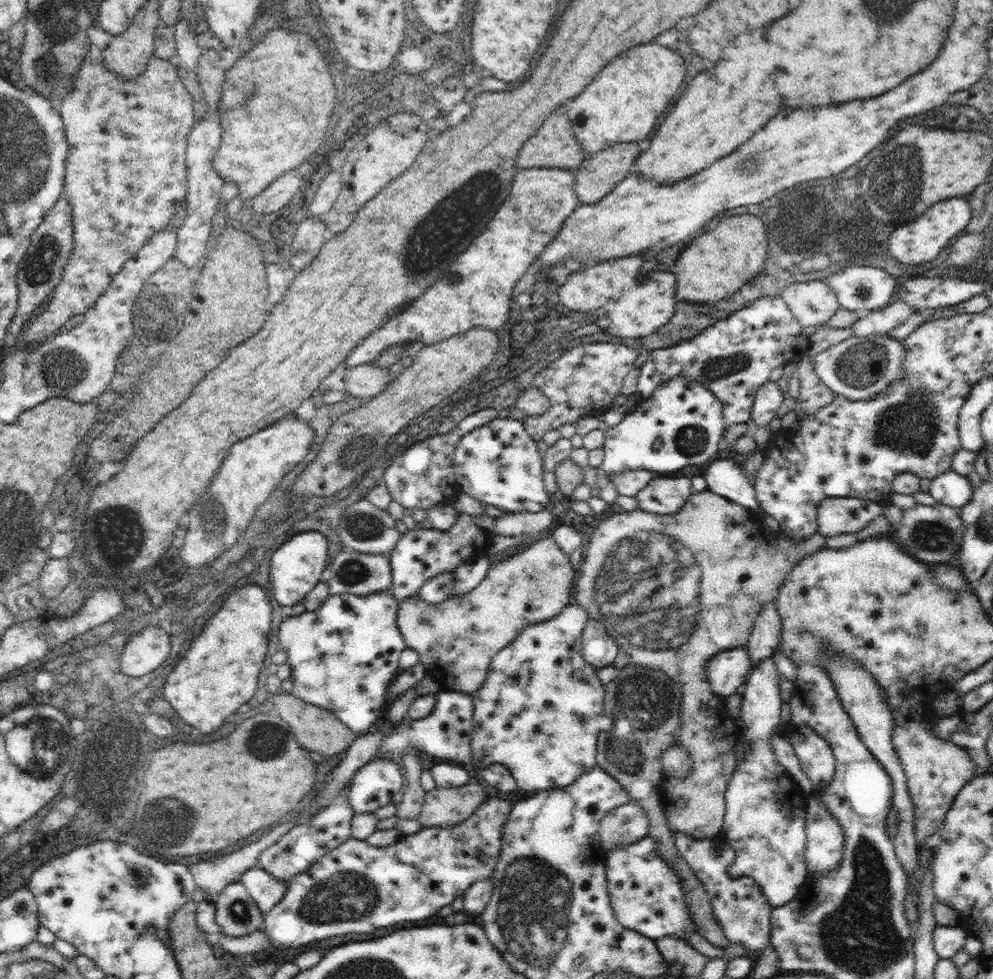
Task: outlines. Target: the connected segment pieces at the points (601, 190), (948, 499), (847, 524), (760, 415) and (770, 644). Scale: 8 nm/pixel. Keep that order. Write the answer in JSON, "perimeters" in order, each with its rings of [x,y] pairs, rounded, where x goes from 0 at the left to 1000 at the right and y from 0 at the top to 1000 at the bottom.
{"perimeters":[[[[623,145],[586,164],[578,193],[584,208],[601,208],[630,182],[645,153],[640,145]]],[[[957,478],[950,484],[945,484],[936,496],[936,504],[946,514],[966,521],[977,513],[980,506],[980,496],[974,486],[960,482]]],[[[832,508],[823,519],[824,545],[833,547],[861,544],[884,528],[889,514],[860,508]]],[[[771,389],[761,399],[756,428],[761,432],[762,440],[758,447],[765,461],[772,456],[777,443],[777,439],[771,437],[771,433],[782,425],[781,419],[788,413],[790,403],[791,401],[783,395],[783,391],[777,389]]],[[[779,615],[771,616],[761,632],[755,652],[751,658],[756,676],[756,684],[765,675],[778,671],[788,653],[788,633]]]]}

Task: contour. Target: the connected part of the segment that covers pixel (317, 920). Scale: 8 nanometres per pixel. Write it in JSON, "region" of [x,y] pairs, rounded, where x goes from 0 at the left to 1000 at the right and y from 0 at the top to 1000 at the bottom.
{"region":[[[491,814],[469,839],[455,846],[427,846],[416,852],[406,852],[397,863],[380,865],[368,858],[352,856],[329,870],[320,880],[300,892],[289,902],[289,910],[272,932],[265,936],[265,952],[274,966],[294,968],[321,962],[323,959],[348,958],[389,948],[401,942],[427,940],[446,925],[455,923],[459,916],[467,915],[471,906],[491,894],[496,895],[497,886],[506,870],[506,849],[512,839],[516,821],[502,815]]]}

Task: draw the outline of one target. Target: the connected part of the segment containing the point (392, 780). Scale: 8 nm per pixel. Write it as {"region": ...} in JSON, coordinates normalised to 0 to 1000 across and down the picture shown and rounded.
{"region":[[[377,774],[354,794],[350,821],[358,831],[377,830],[396,820],[396,813],[407,801],[407,788],[394,776]]]}

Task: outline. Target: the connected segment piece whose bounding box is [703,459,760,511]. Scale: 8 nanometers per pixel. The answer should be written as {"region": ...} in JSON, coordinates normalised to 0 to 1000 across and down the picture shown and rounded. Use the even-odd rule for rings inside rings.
{"region":[[[736,469],[717,472],[708,486],[712,501],[760,522],[765,519],[760,498],[751,488],[749,478]]]}

